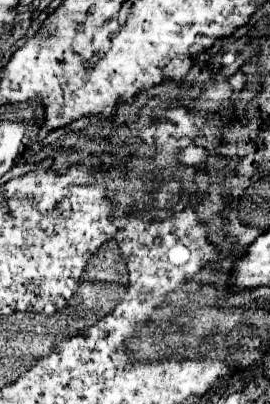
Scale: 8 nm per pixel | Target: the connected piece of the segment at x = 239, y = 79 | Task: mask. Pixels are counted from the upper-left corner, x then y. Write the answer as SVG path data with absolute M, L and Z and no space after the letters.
M237 72L235 76L231 76L229 78L229 84L233 86L233 93L231 96L231 108L234 108L234 102L237 100L240 96L240 93L243 91L243 86L245 86L245 74L243 72Z

